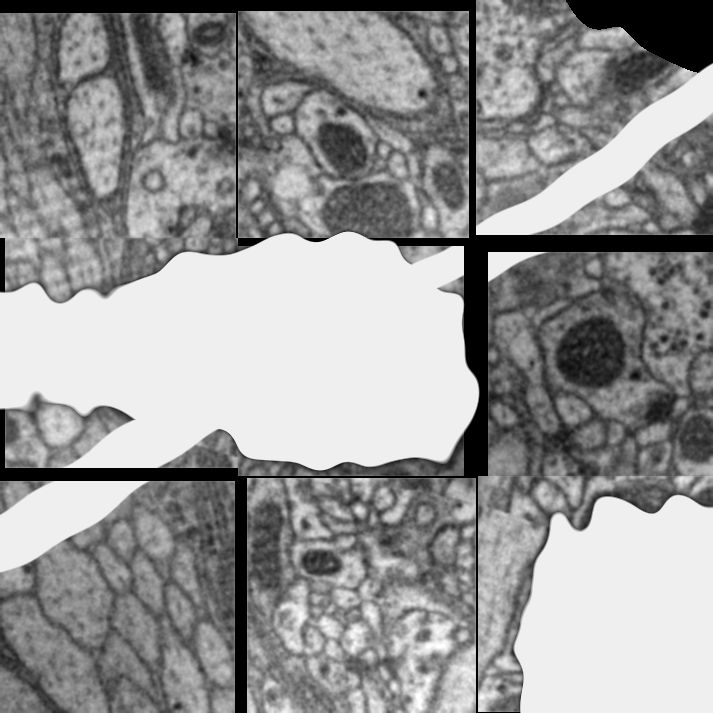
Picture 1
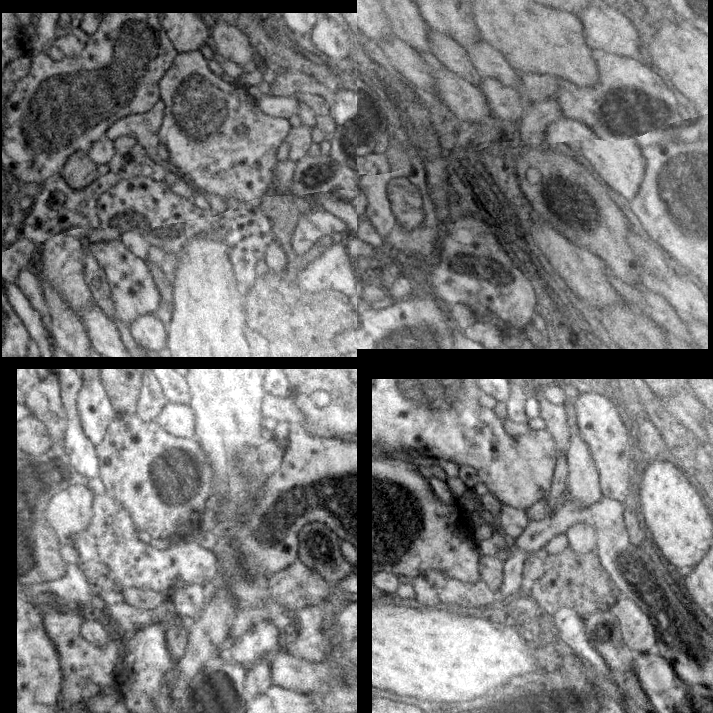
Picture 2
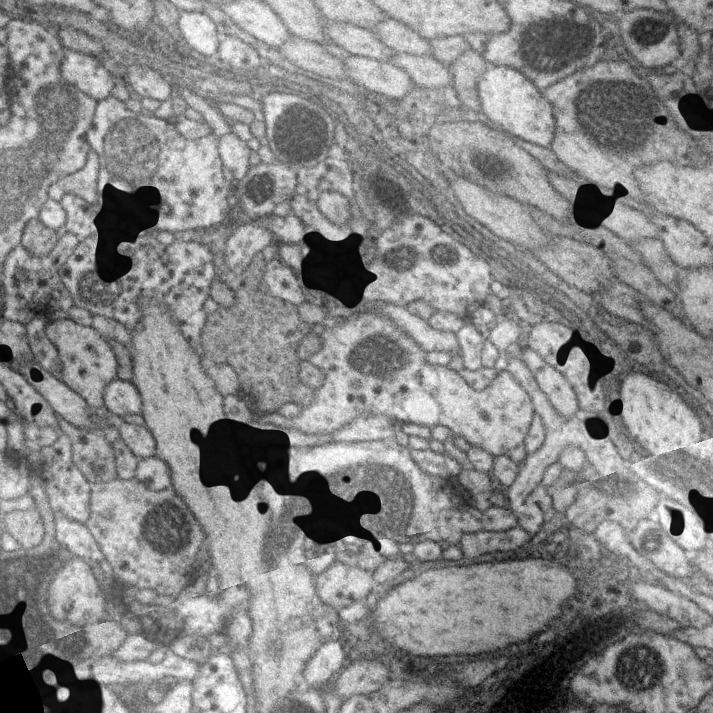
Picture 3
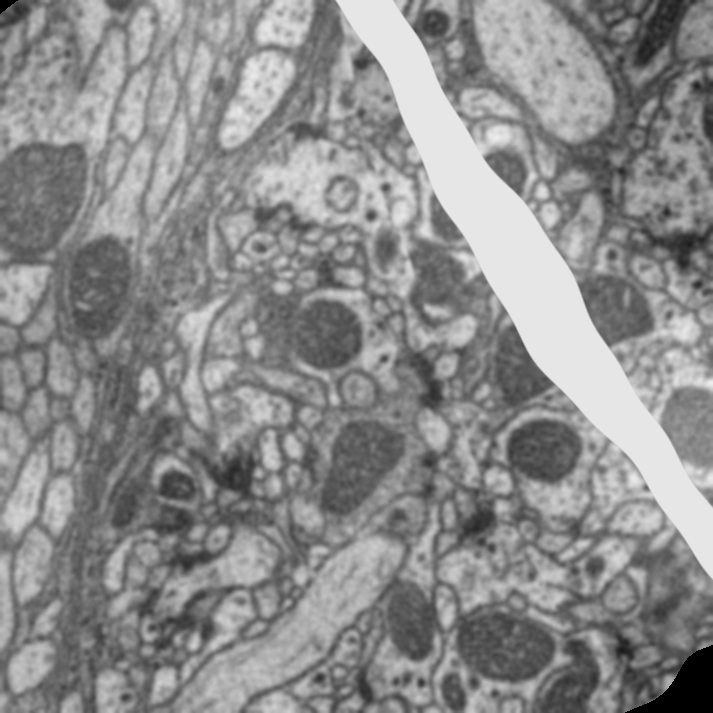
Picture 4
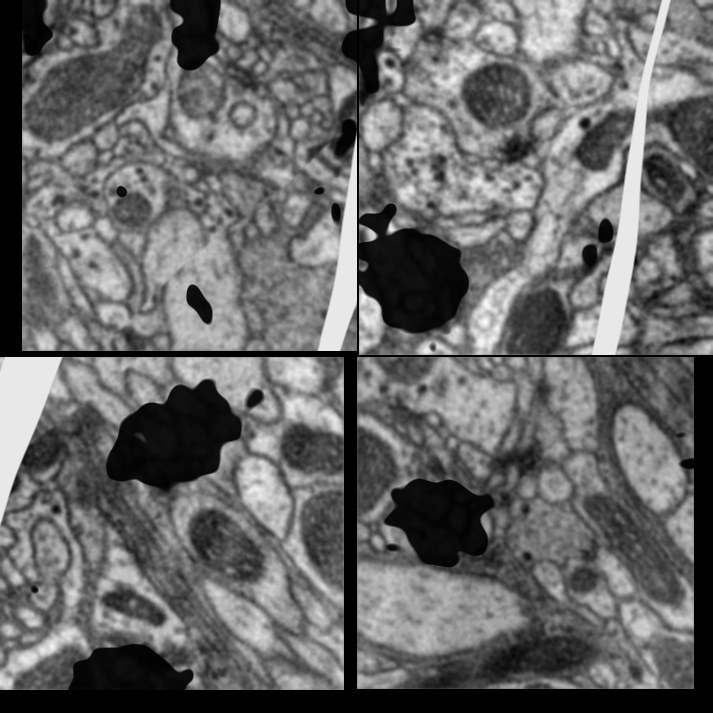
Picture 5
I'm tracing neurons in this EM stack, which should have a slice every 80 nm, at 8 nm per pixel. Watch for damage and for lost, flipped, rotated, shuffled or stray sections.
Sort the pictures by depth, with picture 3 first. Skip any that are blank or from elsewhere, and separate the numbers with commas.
3, 2, 5, 1, 4

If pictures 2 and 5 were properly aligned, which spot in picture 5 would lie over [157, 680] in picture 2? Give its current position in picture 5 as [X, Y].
[485, 300]

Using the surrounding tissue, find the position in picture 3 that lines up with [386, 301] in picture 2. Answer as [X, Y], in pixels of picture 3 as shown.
[348, 313]

